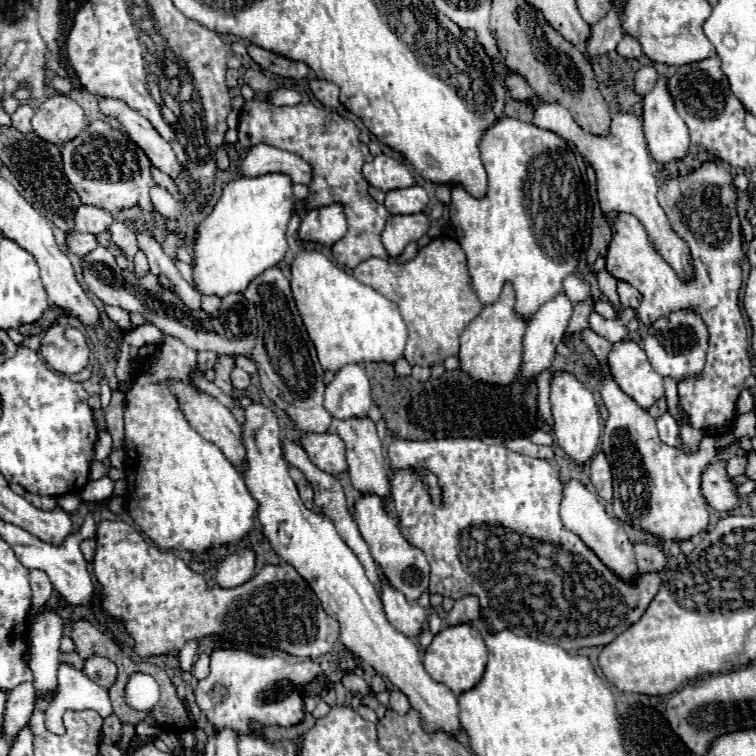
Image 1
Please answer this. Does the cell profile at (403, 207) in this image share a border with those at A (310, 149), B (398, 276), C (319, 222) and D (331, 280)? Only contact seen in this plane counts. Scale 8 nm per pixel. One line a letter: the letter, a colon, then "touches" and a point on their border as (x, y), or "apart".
A: touches (387, 208)
B: apart
C: apart
D: apart

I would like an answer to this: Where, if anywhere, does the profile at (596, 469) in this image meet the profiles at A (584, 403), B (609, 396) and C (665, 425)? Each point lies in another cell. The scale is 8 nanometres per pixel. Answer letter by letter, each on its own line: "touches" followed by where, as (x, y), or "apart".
A: touches (592, 456)
B: touches (611, 472)
C: apart

